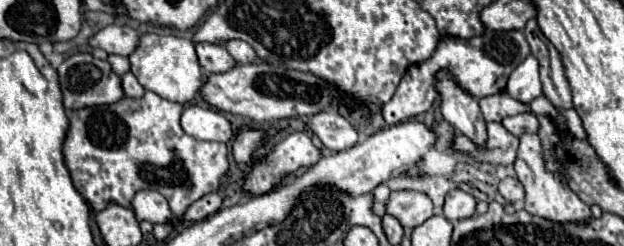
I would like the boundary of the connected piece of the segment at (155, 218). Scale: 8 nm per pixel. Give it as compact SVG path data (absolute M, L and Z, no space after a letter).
M140 190L140 192L136 192L132 208L136 212L136 218L148 220L152 224L162 224L162 222L172 218L168 200L156 190Z

